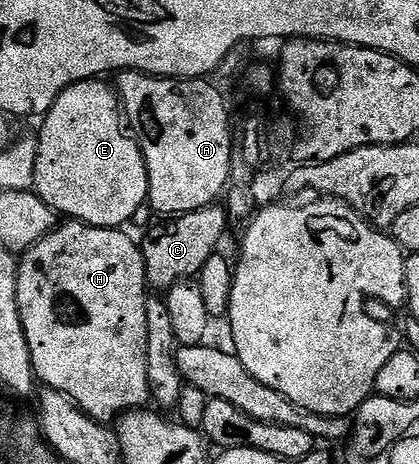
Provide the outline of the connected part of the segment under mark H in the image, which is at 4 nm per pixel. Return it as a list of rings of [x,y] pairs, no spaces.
[[[64,222],[53,228],[50,234],[46,234],[34,247],[19,257],[16,277],[18,278],[16,297],[18,298],[20,321],[24,327],[26,342],[30,350],[32,369],[36,371],[36,379],[43,387],[53,388],[66,394],[91,420],[97,422],[115,421],[124,413],[143,409],[149,403],[150,397],[146,382],[146,350],[147,302],[150,297],[150,285],[144,265],[144,254],[137,241],[135,244],[120,228],[99,228],[79,222]]]

